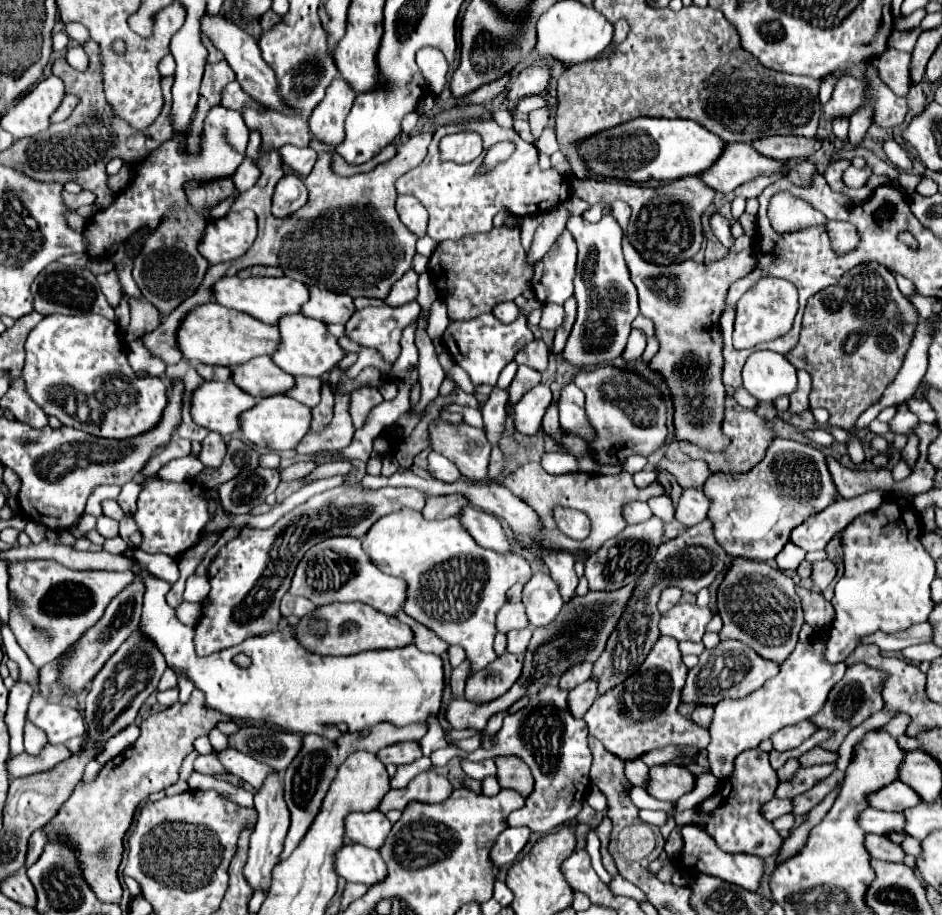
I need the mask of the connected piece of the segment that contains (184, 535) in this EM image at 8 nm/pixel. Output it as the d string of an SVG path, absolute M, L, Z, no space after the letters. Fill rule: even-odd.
M148 478L140 496L138 510L134 512L134 522L142 534L140 550L148 554L168 554L178 556L200 540L200 534L208 522L206 512L206 492L196 482L162 482L158 478Z

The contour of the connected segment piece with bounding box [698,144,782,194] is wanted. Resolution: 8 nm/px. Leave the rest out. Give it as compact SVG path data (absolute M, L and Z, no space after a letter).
M728 144L722 152L722 158L710 166L710 170L704 170L704 174L698 174L706 186L720 192L722 190L734 190L746 180L752 180L756 176L766 176L778 170L782 162L760 156L750 144Z

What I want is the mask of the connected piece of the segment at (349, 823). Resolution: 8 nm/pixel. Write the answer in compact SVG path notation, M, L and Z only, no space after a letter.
M378 810L374 812L354 812L346 816L346 838L368 848L380 848L388 836L392 824Z

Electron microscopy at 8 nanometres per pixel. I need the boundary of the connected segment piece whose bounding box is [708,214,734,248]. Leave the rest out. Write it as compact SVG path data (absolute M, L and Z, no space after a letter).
M712 214L712 216L708 218L708 224L710 224L712 232L716 234L716 238L718 238L726 248L730 248L732 242L734 242L734 238L732 238L732 234L730 234L730 224L728 224L728 220L726 220L722 214Z

